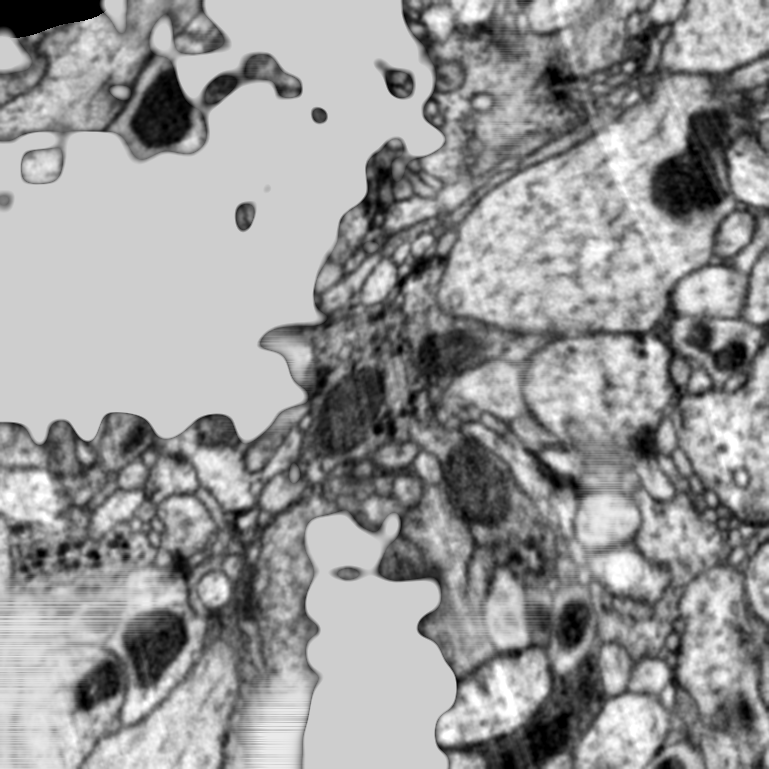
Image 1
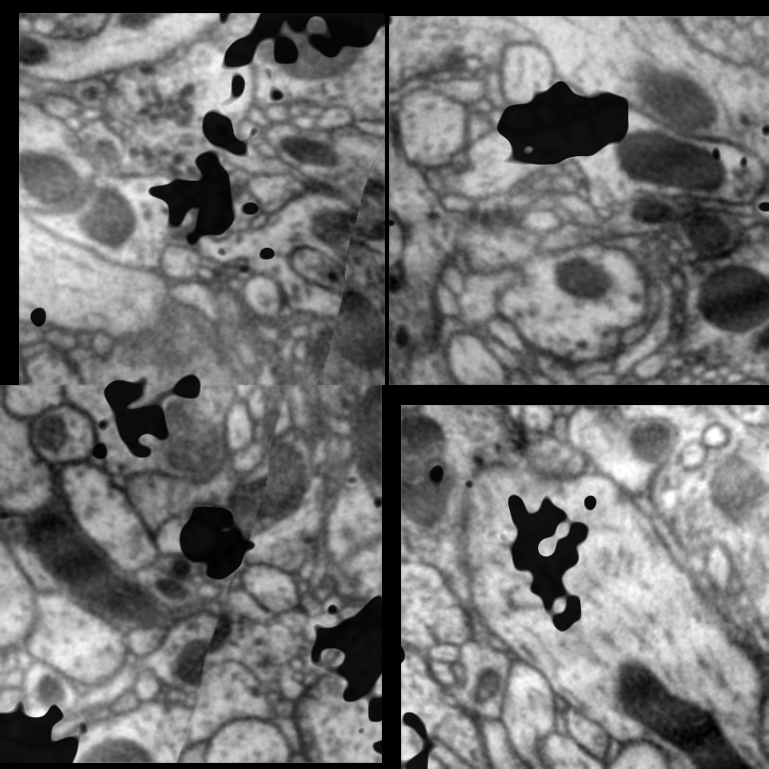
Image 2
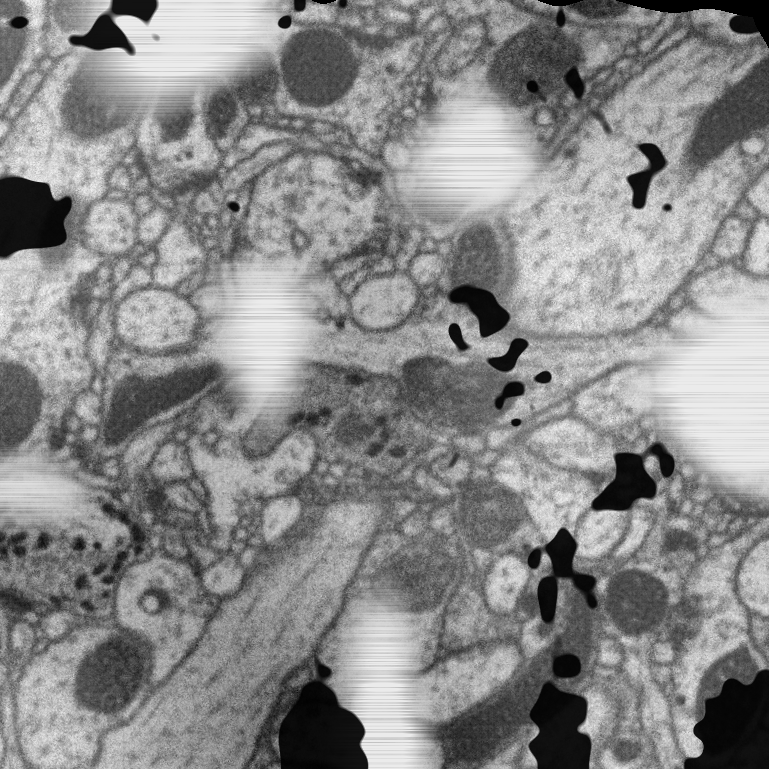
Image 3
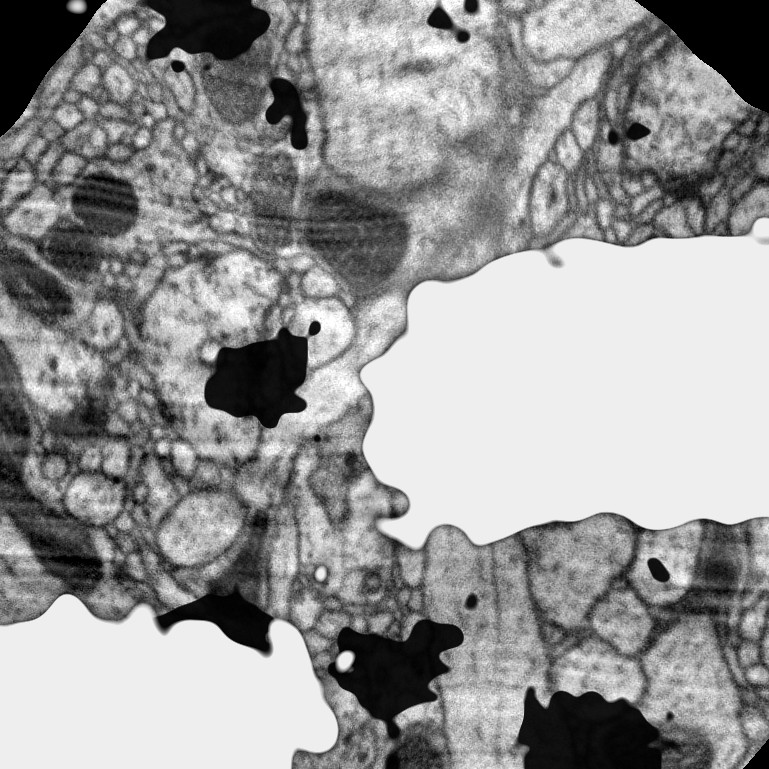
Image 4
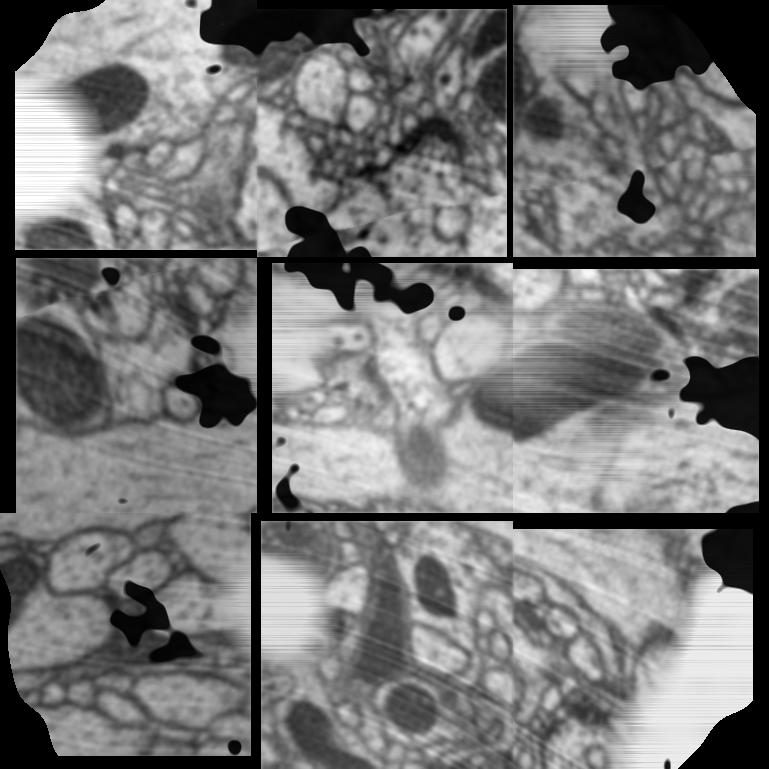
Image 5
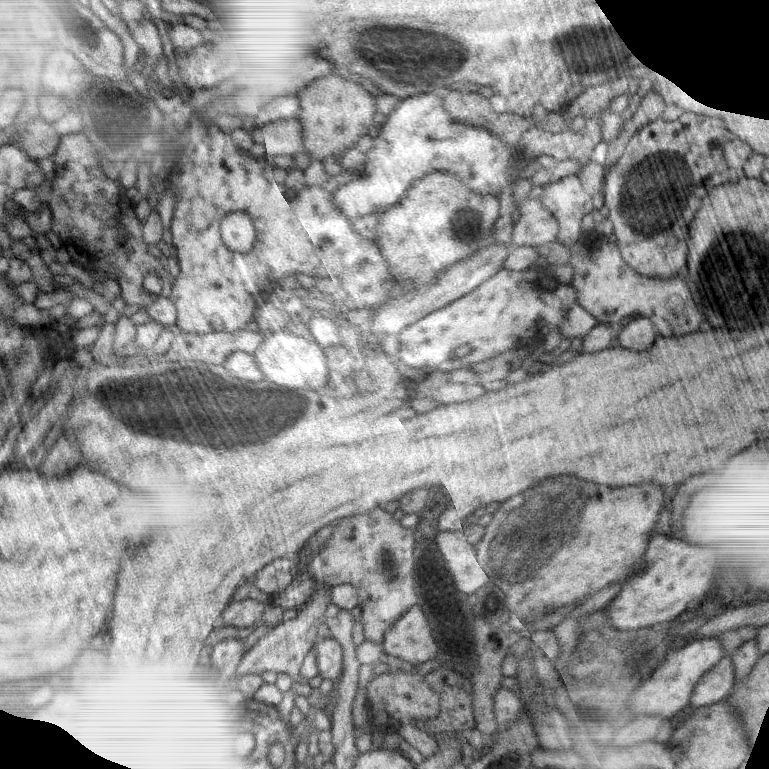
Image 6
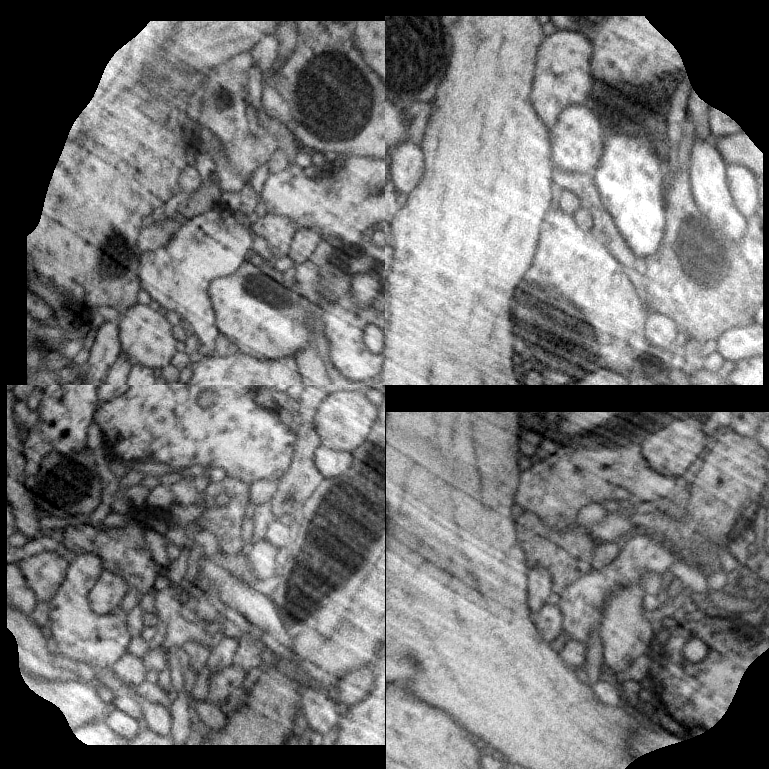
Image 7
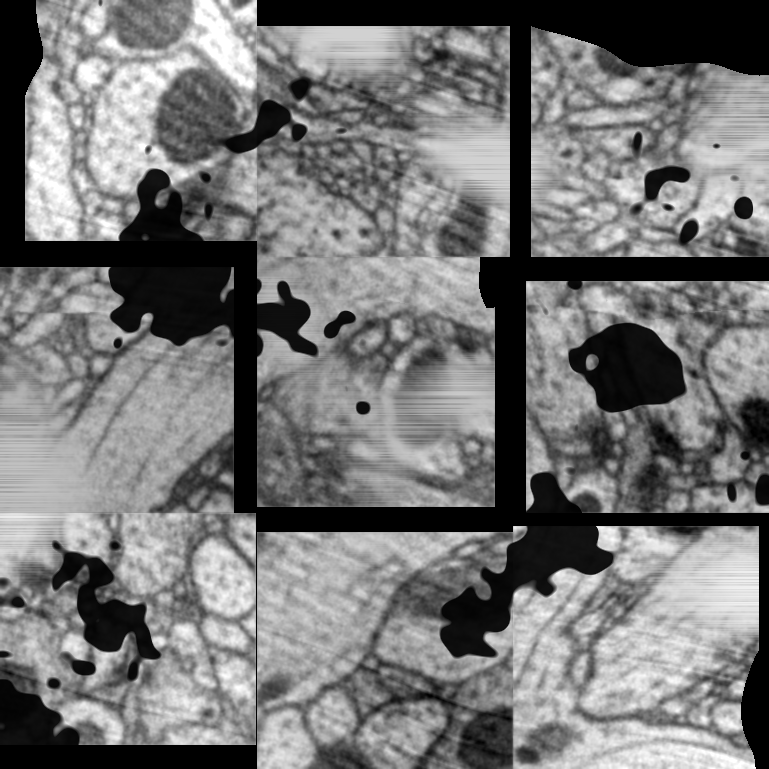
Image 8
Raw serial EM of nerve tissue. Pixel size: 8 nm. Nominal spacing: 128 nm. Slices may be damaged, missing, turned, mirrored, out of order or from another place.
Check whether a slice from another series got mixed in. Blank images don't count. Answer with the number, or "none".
none

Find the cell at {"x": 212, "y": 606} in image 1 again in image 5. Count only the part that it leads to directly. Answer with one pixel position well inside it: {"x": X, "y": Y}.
{"x": 183, "y": 403}

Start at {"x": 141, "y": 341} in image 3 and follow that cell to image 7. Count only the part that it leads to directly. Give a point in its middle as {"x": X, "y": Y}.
{"x": 259, "y": 310}

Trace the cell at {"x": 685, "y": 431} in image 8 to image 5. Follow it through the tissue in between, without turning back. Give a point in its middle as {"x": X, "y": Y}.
{"x": 263, "y": 143}

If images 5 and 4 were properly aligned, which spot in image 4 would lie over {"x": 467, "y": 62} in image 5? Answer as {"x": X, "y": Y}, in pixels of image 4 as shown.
{"x": 54, "y": 297}

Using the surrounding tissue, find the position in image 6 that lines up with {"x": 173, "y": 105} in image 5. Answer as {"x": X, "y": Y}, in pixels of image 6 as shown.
{"x": 528, "y": 84}

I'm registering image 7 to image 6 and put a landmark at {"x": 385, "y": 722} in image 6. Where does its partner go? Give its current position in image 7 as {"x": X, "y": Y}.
{"x": 742, "y": 504}

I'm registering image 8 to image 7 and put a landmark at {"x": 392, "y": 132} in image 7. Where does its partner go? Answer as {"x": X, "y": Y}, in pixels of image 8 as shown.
{"x": 235, "y": 57}

